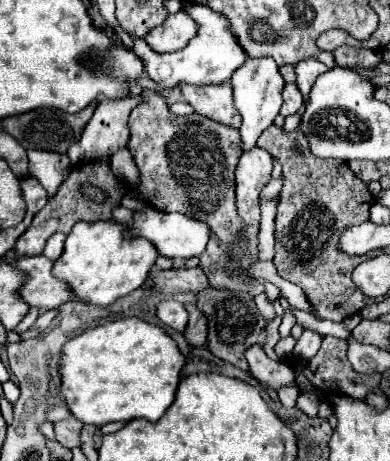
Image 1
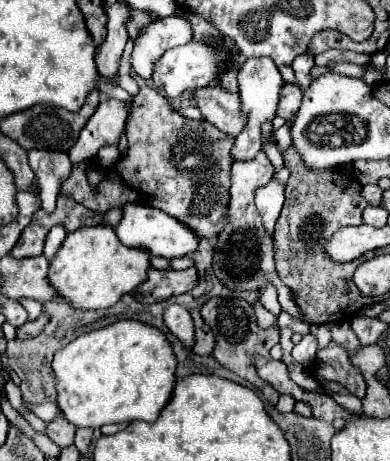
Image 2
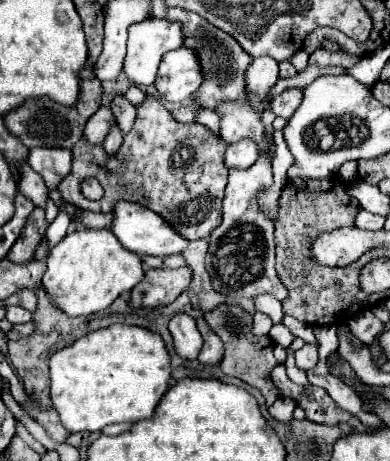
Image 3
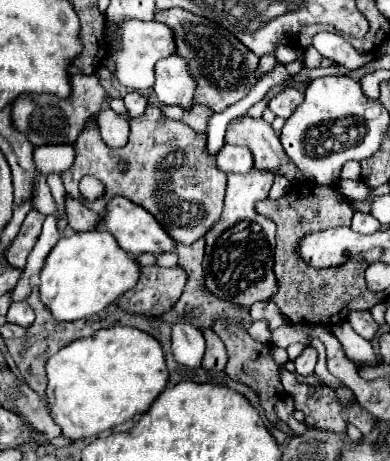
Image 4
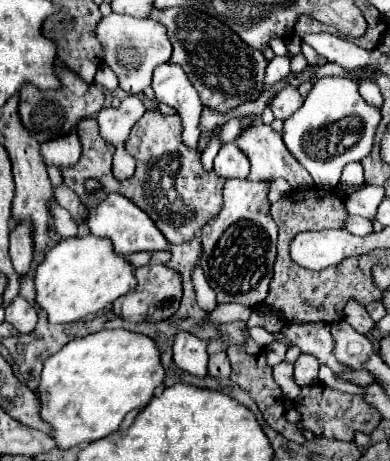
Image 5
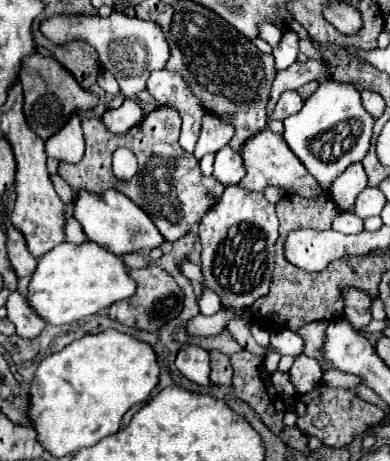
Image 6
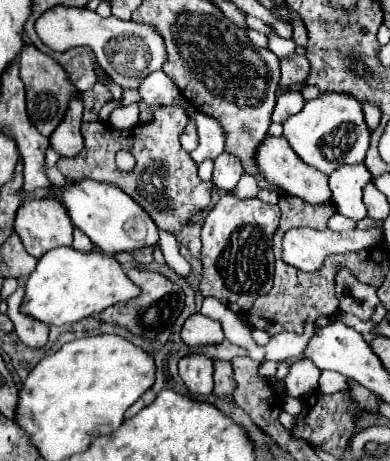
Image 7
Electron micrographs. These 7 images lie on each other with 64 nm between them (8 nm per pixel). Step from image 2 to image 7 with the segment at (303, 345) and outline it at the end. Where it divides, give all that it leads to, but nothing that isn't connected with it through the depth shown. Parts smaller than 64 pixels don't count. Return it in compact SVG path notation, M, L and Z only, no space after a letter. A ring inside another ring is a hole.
M302 358L290 366L288 376L284 378L286 394L292 398L304 398L316 392L318 378L320 378L320 370L316 368L316 364L312 364L312 360L308 358Z

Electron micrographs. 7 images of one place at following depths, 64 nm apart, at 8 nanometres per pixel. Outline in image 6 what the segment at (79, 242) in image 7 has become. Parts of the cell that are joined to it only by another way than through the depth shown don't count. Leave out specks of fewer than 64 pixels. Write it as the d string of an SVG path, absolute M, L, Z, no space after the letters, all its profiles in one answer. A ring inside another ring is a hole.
M70 212L66 214L64 234L66 234L66 240L68 240L68 242L84 242L84 240L86 240L86 236L84 236L84 232L82 232L82 228L80 228L80 222L74 220L74 216L72 216Z

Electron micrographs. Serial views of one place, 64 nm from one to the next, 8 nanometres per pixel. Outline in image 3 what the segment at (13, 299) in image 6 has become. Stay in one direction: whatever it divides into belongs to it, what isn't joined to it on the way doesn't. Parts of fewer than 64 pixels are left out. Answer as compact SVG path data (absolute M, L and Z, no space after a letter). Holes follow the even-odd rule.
M6 306L6 318L12 324L24 324L24 322L32 320L32 314L22 306Z

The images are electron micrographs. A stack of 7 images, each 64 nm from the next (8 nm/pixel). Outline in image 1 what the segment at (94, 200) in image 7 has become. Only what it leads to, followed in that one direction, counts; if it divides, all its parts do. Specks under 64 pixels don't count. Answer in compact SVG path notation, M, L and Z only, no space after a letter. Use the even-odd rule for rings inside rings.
M148 210L148 212L136 212L132 226L128 226L126 236L144 236L152 240L162 256L168 258L192 258L200 256L206 250L206 244L212 236L212 230L208 224L200 220L190 220L190 216L184 216L180 212L168 214L160 210Z

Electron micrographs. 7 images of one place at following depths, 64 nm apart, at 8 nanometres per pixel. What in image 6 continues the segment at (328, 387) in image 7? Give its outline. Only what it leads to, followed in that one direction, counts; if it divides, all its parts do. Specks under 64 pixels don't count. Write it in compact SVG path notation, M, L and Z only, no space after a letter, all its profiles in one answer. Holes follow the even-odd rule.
M326 370L324 376L322 376L322 382L334 386L334 388L356 388L360 386L360 376L354 376L354 374L346 374L346 372L340 372L340 370Z

